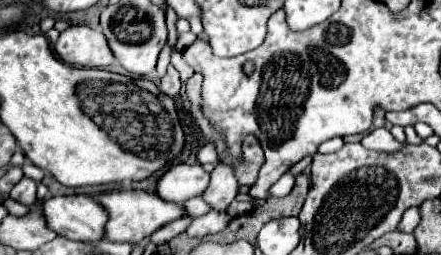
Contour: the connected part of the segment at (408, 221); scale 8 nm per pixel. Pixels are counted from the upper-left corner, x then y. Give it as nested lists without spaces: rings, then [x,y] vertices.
[[[410,207],[408,211],[406,211],[406,215],[402,217],[402,223],[398,225],[398,231],[404,231],[404,233],[412,233],[414,231],[414,227],[420,223],[420,209],[418,207]]]

